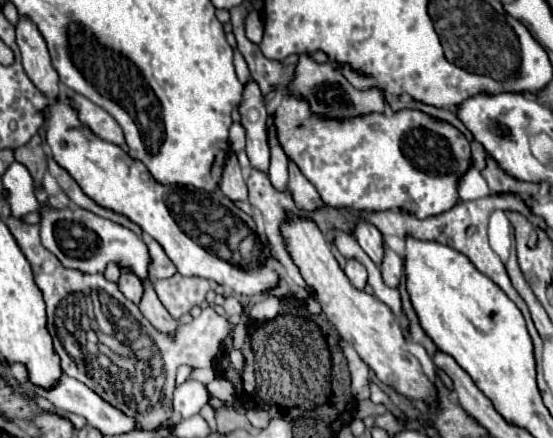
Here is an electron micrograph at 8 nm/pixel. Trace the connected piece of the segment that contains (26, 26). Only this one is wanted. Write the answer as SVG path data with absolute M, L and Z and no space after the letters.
M20 16L20 22L16 26L16 42L22 52L22 64L28 74L28 78L34 82L34 86L48 98L58 100L60 98L60 80L56 70L52 68L48 48L44 38L40 36L38 28L24 16Z

